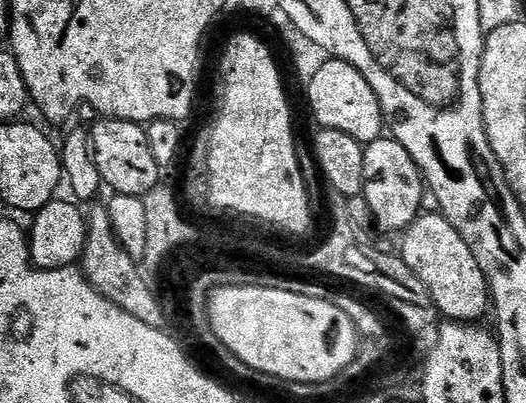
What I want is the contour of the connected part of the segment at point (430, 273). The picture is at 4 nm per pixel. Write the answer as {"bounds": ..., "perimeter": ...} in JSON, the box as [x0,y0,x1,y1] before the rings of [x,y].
{"bounds":[399,211,491,323],"perimeter":[[[437,211],[432,212],[418,216],[417,220],[404,230],[402,237],[405,238],[401,241],[399,256],[405,260],[405,265],[411,267],[411,271],[427,287],[429,300],[435,306],[436,312],[440,315],[442,313],[442,318],[466,323],[480,322],[481,316],[487,311],[490,312],[491,309],[487,279],[481,268],[475,263],[469,264],[470,266],[437,265],[433,269],[433,244],[436,241],[445,241],[448,237],[457,243],[461,241],[461,236],[444,215]]]}

